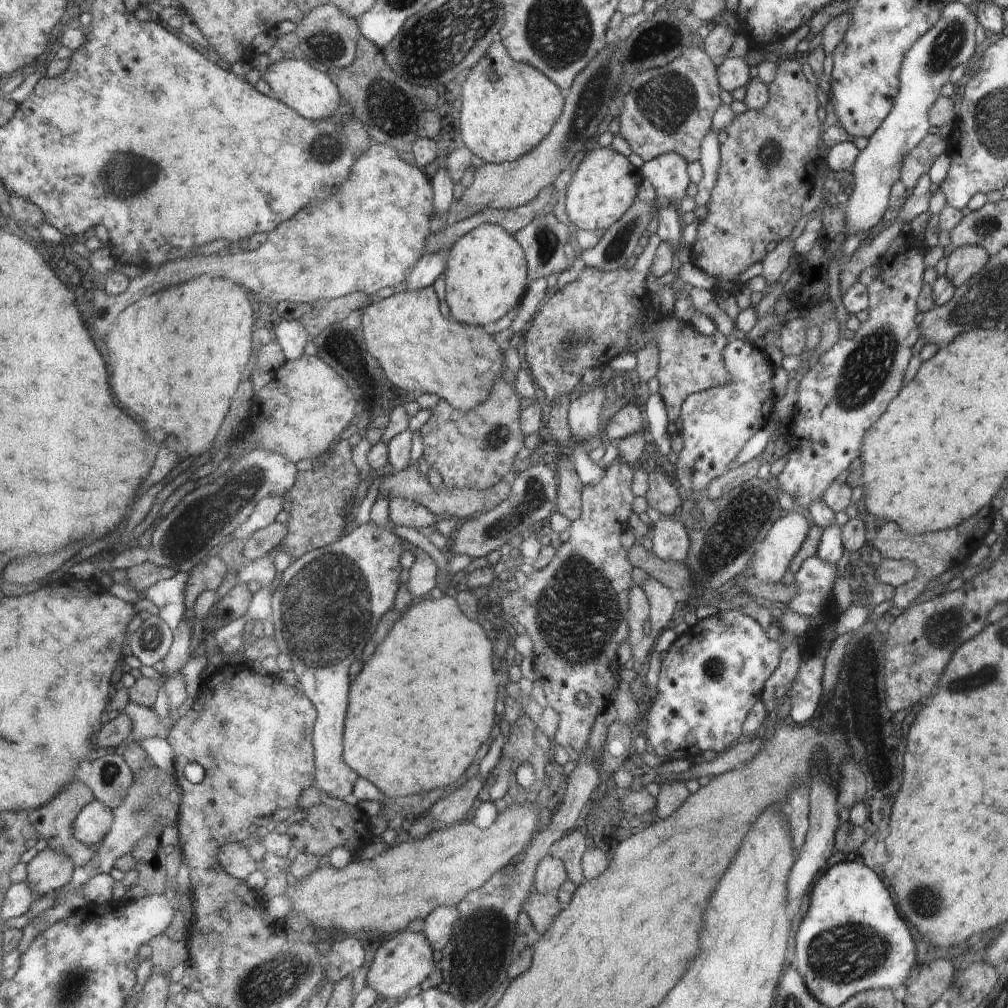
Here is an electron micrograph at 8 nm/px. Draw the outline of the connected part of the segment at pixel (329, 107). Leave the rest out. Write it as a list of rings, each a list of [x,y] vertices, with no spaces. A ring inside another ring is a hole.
[[[291,58],[270,63],[264,74],[264,80],[272,88],[272,93],[276,93],[276,98],[280,98],[304,118],[320,120],[320,118],[330,118],[338,112],[336,108],[340,104],[340,94],[332,84],[333,79],[327,73],[322,74],[317,69],[314,70],[308,64],[308,60]]]

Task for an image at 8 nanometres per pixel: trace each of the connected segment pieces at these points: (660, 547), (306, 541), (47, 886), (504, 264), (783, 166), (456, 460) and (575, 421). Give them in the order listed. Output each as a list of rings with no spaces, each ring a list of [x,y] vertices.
[[[661,516],[650,532],[652,552],[666,562],[682,563],[690,550],[690,539],[678,517]]]
[[[343,445],[333,454],[333,458],[327,455],[325,461],[312,470],[300,470],[296,484],[283,494],[283,510],[290,514],[290,521],[287,523],[288,534],[273,551],[274,554],[285,552],[298,560],[309,550],[331,545],[344,528],[342,506],[344,498],[350,496],[350,492],[358,482],[358,470],[354,470],[354,466],[348,466],[350,456],[348,447]]]
[[[46,847],[29,863],[28,884],[42,896],[62,891],[74,880],[75,861],[55,848]]]
[[[482,224],[459,238],[449,249],[445,298],[454,320],[486,326],[514,308],[526,288],[526,256],[515,236],[498,224]]]
[[[786,59],[779,64],[776,78],[768,88],[769,99],[764,107],[736,114],[732,123],[718,133],[721,162],[706,206],[706,217],[698,222],[689,259],[692,265],[714,279],[711,291],[737,293],[745,285],[739,280],[742,272],[766,256],[768,244],[772,240],[788,239],[800,216],[807,190],[813,185],[818,172],[820,120],[816,116],[816,110],[819,110],[817,86],[806,80],[796,60]]]
[[[507,379],[496,382],[496,390],[492,390],[492,398],[488,402],[476,405],[467,411],[454,410],[450,404],[440,400],[429,420],[420,429],[423,442],[423,455],[431,468],[436,468],[442,476],[447,489],[462,489],[470,487],[477,491],[492,488],[502,480],[507,472],[514,470],[514,456],[522,448],[522,428],[520,428],[520,396],[510,388],[512,384]]]
[[[595,385],[595,387],[592,386],[583,396],[570,401],[568,424],[570,426],[570,432],[572,432],[571,438],[576,444],[584,442],[584,440],[590,440],[592,436],[601,432],[599,428],[600,419],[598,417],[604,404],[604,398],[606,398],[605,386]]]

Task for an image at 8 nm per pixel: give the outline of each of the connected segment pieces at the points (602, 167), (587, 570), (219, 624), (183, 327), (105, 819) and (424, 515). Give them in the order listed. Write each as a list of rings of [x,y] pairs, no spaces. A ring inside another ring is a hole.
[[[596,146],[588,151],[572,175],[566,192],[565,212],[578,229],[607,229],[622,218],[636,201],[643,172],[628,158],[610,147]]]
[[[626,460],[614,462],[605,468],[598,484],[583,486],[581,494],[580,518],[571,521],[567,528],[570,532],[568,541],[562,543],[556,550],[556,556],[548,562],[548,566],[540,571],[534,571],[527,576],[526,584],[510,592],[502,599],[501,615],[507,618],[519,630],[530,636],[533,642],[532,664],[542,674],[540,682],[544,686],[549,704],[559,713],[559,727],[555,734],[555,742],[563,746],[569,754],[569,760],[575,763],[582,757],[591,728],[600,712],[614,704],[614,692],[618,688],[621,664],[618,664],[618,646],[628,640],[628,592],[632,588],[631,561],[626,556],[626,550],[620,546],[622,526],[620,522],[628,520],[630,504],[632,504],[632,470]],[[584,692],[590,696],[592,704],[588,708],[578,706],[576,696]]]
[[[242,581],[233,589],[225,590],[218,603],[210,608],[209,613],[206,613],[205,620],[203,620],[202,628],[205,638],[246,615],[252,597],[250,588]]]
[[[200,276],[188,284],[136,302],[122,314],[120,324],[106,342],[110,350],[106,354],[108,368],[114,370],[112,388],[116,390],[116,398],[120,398],[120,404],[134,416],[148,422],[148,428],[164,428],[168,434],[178,436],[182,456],[208,452],[232,410],[232,402],[240,388],[240,374],[250,360],[252,326],[254,316],[252,308],[246,306],[246,294],[230,280]]]
[[[94,801],[88,805],[75,823],[75,836],[90,846],[100,846],[114,826],[115,811],[107,803]]]
[[[394,497],[390,499],[389,522],[396,527],[410,526],[420,531],[436,525],[436,516],[422,504]]]

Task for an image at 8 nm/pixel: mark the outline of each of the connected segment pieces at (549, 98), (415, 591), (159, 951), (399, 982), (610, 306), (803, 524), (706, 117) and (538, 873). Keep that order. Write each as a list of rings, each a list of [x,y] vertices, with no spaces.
[[[502,42],[492,44],[486,58],[462,76],[461,135],[463,144],[487,163],[516,160],[530,153],[562,116],[564,98],[543,71],[516,62]]]
[[[400,538],[400,540],[402,540],[402,550],[414,550],[414,556],[416,556],[412,568],[409,569],[410,577],[405,584],[406,588],[417,600],[427,598],[430,590],[437,586],[435,578],[439,568],[430,554],[414,546],[404,538]]]
[[[164,934],[156,937],[149,944],[153,948],[152,961],[154,971],[158,974],[166,974],[170,976],[172,970],[180,964],[180,961],[189,954],[189,946],[187,940],[182,942],[174,942],[170,935]]]
[[[402,931],[395,933],[391,939],[383,941],[377,949],[372,962],[369,965],[365,984],[372,988],[372,992],[378,994],[381,1000],[392,1000],[395,1004],[400,1001],[408,990],[418,987],[420,982],[428,978],[428,974],[434,970],[434,954],[431,943],[423,931],[418,934]]]
[[[657,233],[649,237],[648,246],[637,252],[632,270],[626,267],[610,272],[584,268],[574,282],[565,284],[544,306],[523,337],[522,355],[528,362],[528,372],[537,386],[544,390],[545,408],[568,395],[580,382],[582,372],[590,368],[604,369],[606,364],[624,352],[637,353],[650,340],[658,344],[659,394],[666,406],[669,422],[676,422],[682,414],[683,402],[691,394],[732,382],[731,372],[723,362],[726,340],[722,332],[705,336],[691,322],[682,322],[672,315],[656,314],[646,290],[646,276],[654,262],[661,238]]]
[[[790,511],[772,525],[764,546],[753,558],[751,574],[764,582],[780,582],[808,534],[808,521],[802,513]]]
[[[699,46],[684,48],[678,58],[674,58],[658,68],[639,72],[632,80],[630,91],[625,94],[624,106],[619,114],[619,135],[628,142],[632,152],[644,162],[659,157],[661,154],[676,152],[684,156],[688,163],[699,160],[701,144],[704,136],[711,128],[713,114],[720,106],[721,86],[718,81],[718,70],[712,63],[712,58]]]
[[[547,854],[536,867],[533,890],[545,895],[556,894],[566,880],[568,876],[563,862]]]

